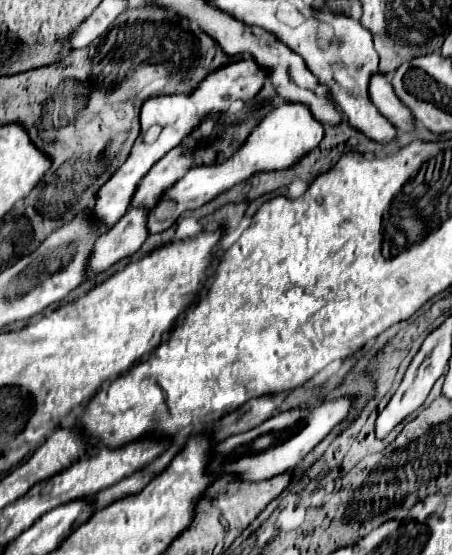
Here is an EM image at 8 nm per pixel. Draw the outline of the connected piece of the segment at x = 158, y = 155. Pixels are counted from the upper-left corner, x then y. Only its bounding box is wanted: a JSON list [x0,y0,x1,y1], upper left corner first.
[95,60,267,224]

